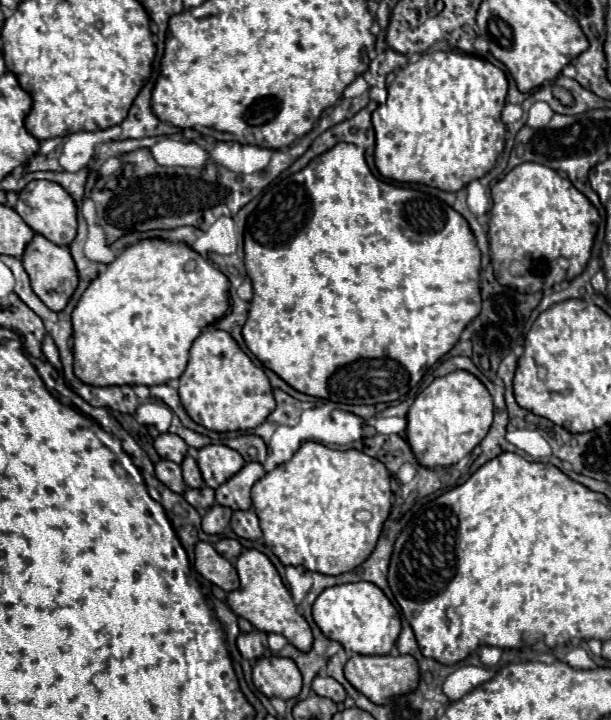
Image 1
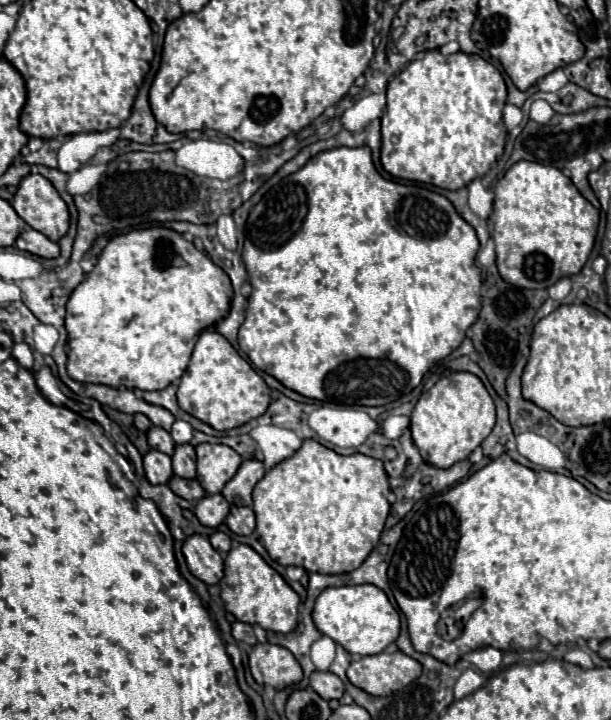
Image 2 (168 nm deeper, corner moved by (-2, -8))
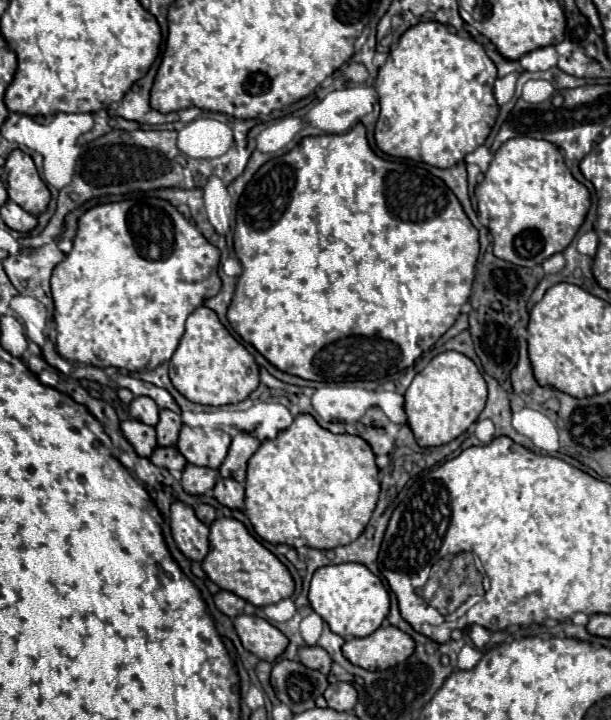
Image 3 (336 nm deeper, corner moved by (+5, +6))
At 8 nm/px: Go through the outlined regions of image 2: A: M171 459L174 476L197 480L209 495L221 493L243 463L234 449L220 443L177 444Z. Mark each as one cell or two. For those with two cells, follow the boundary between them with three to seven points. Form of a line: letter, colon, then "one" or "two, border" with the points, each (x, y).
A: two, border (195, 446), (195, 463), (196, 479)

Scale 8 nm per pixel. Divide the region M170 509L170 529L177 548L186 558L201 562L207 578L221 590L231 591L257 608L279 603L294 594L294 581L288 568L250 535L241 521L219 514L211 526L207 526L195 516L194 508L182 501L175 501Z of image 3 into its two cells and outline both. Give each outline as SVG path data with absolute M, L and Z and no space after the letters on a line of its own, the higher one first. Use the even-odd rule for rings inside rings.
M182 501L171 505L170 529L181 553L192 561L203 562L209 552L209 526L195 516L194 508Z
M217 515L209 526L209 552L201 567L221 590L231 591L255 607L279 603L294 594L294 581L283 562L263 544L250 535L247 527L233 517Z

